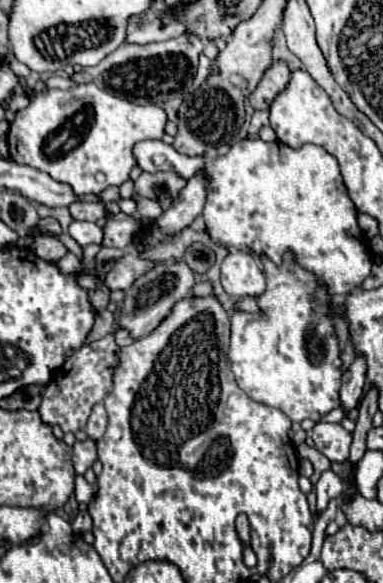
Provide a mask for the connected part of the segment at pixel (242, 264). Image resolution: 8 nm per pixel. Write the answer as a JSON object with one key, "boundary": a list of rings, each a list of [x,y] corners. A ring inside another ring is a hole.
{"boundary":[[[230,250],[222,262],[222,286],[228,296],[260,296],[266,290],[266,278],[260,268],[260,262],[246,252]]]}

